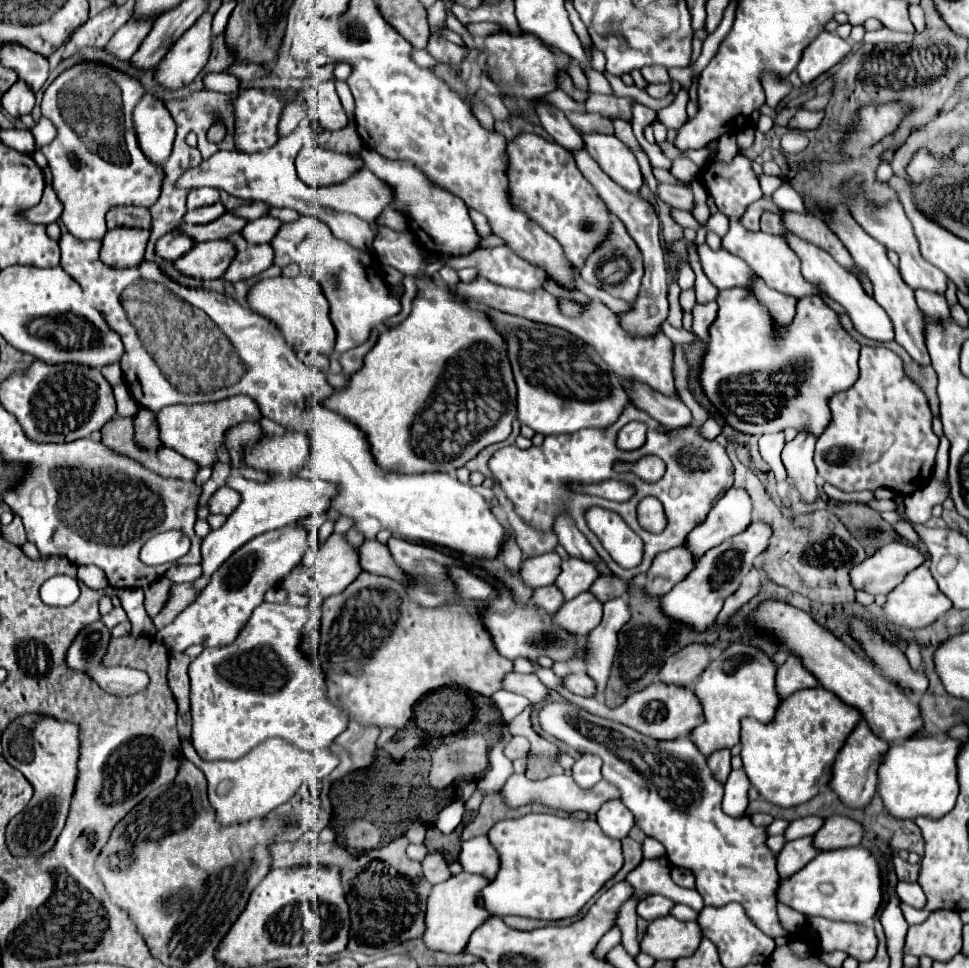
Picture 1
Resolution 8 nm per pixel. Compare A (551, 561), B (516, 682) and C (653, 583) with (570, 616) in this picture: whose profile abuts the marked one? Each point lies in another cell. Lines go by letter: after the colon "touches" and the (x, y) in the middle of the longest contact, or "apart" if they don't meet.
A: apart
B: apart
C: apart

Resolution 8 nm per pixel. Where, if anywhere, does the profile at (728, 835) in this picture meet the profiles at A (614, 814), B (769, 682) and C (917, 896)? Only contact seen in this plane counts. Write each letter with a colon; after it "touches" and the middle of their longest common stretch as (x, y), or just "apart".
A: touches (629, 810)
B: touches (697, 746)
C: apart

